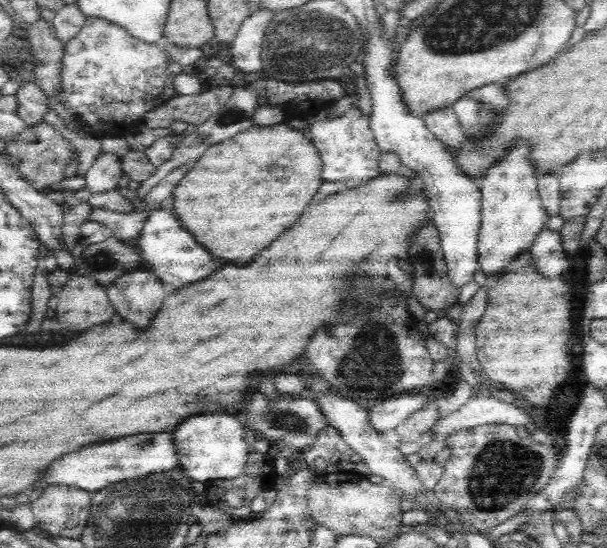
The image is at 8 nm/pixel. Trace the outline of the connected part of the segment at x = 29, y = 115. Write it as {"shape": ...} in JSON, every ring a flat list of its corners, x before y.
{"shape":[[34,81,21,86,16,97,19,105,18,117,23,119,26,128,46,124,45,115,50,111,50,101]]}

